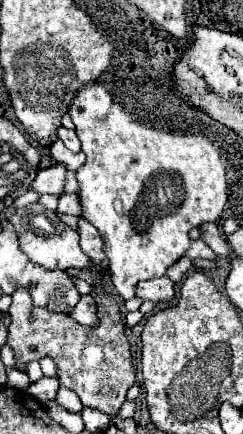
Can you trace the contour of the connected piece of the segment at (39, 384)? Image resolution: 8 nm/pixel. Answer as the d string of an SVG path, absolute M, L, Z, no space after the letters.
M46 375L26 389L26 393L36 397L36 401L40 401L40 403L54 399L56 391L58 391L58 377L46 377Z

